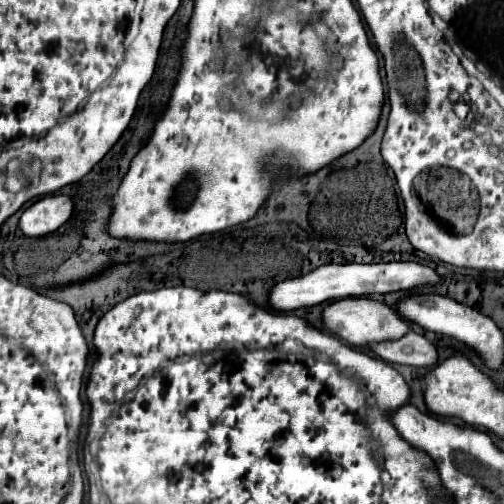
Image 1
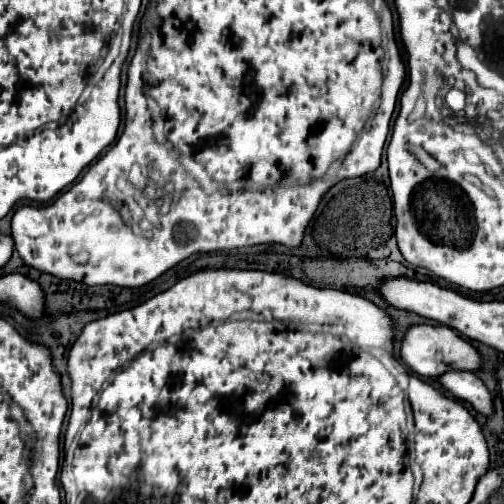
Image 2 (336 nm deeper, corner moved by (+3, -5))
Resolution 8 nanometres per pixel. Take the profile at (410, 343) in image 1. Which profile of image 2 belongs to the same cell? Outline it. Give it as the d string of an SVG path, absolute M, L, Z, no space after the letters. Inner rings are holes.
M448 370L436 378L436 382L454 394L458 400L464 400L474 406L474 410L490 416L492 414L492 396L486 390L484 382L468 370Z

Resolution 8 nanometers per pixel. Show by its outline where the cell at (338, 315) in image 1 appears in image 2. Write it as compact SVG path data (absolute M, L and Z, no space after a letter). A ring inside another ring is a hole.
M412 324L408 326L402 342L400 342L400 356L406 362L406 366L424 376L424 378L434 378L440 376L442 372L448 372L452 368L456 370L478 370L480 368L480 354L474 350L472 344L462 340L452 328L448 326L432 326L432 324Z

